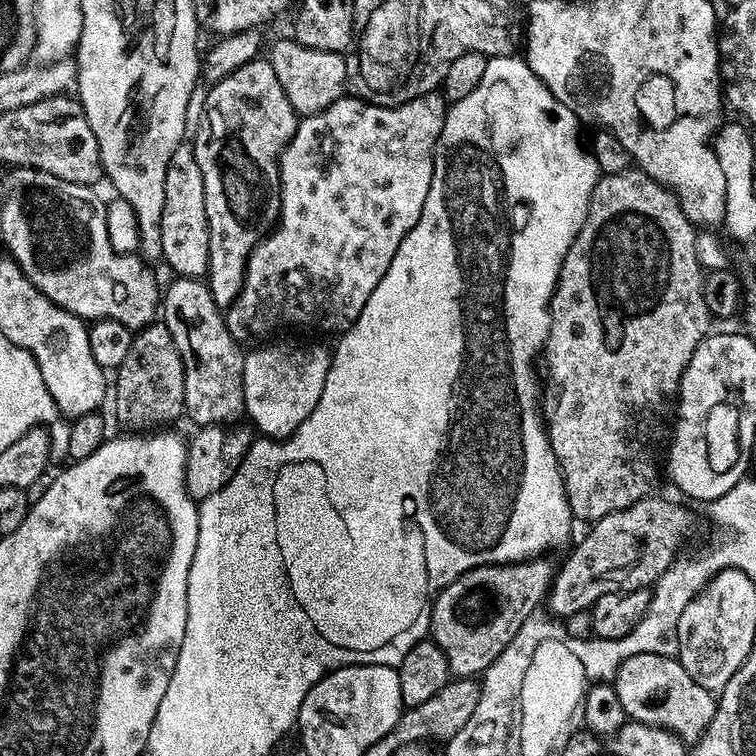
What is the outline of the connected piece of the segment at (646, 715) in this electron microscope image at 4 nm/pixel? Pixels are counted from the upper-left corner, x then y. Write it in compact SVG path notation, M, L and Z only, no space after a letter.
M634 654L620 663L614 687L622 701L625 717L637 724L649 724L673 732L685 742L695 742L708 729L716 713L717 697L708 692L681 666L676 656Z

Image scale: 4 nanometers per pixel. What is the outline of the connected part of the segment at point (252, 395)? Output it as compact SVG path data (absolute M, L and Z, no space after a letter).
M268 344L249 351L244 358L244 410L251 427L273 440L293 436L318 406L331 365L332 352L320 344Z

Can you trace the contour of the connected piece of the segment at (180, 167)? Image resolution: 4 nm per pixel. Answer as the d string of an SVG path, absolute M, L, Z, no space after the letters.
M188 142L181 143L179 148L174 150L174 154L170 158L170 166L166 170L166 199L162 205L162 260L163 263L168 263L173 268L173 273L176 276L194 276L204 278L208 275L208 263L210 262L210 230L206 222L206 186L202 186L202 169L198 167L198 158L194 151L193 145Z

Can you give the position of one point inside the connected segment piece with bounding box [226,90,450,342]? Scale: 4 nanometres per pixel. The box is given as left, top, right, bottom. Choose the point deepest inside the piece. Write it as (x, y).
(353, 179)

